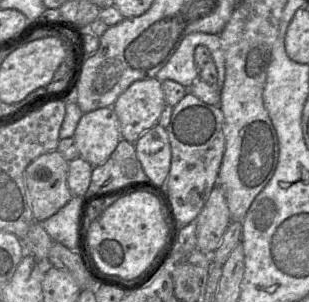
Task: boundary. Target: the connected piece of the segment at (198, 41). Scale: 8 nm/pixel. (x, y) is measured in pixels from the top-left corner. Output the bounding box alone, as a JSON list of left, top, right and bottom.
[155,32,225,90]

